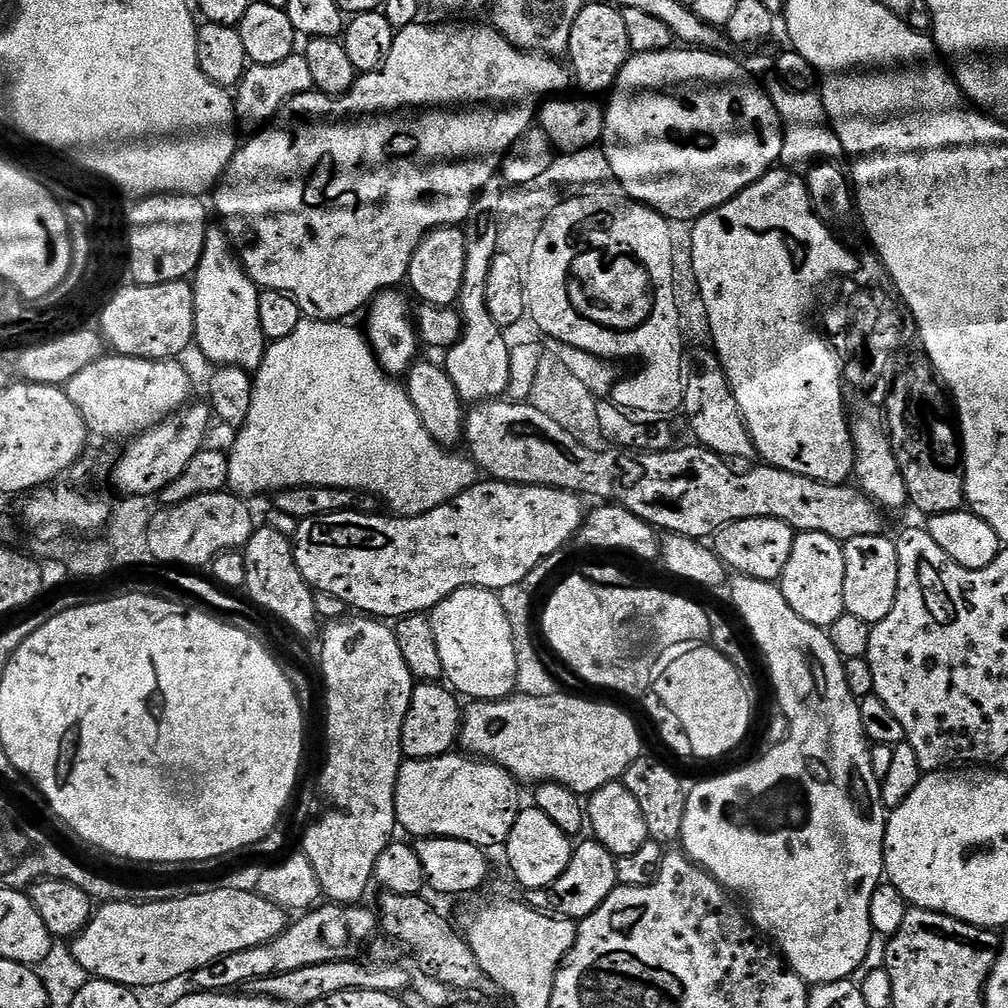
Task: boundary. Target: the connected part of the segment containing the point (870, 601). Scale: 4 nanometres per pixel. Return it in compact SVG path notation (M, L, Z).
M881 534L843 541L846 558L846 578L842 582L844 610L873 626L890 614L898 594L898 550L895 539L886 537Z

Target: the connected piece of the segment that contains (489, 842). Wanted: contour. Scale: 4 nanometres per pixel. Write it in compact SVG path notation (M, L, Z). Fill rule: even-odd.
M449 754L425 760L405 759L400 765L396 779L396 823L412 838L445 836L462 842L476 844L485 850L492 850L495 844L507 845L508 835L516 821L516 815L522 811L518 781L502 766L491 760L473 758L468 754Z

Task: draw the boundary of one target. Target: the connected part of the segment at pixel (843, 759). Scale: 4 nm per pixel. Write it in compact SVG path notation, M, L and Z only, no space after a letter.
M737 575L735 579L732 584L732 604L736 607L737 614L744 619L753 642L760 647L760 652L768 663L768 672L772 675L772 688L776 691L777 702L780 703L777 704L779 711L784 712L788 719L788 737L778 746L768 748L761 760L756 760L745 768L736 768L725 776L704 780L693 788L691 785L687 789L686 818L682 818L682 834L678 844L685 856L689 856L699 868L707 870L723 888L743 901L755 931L757 928L773 940L771 943L778 949L779 955L784 957L792 971L803 978L805 984L815 986L847 980L855 977L855 972L859 973L864 967L864 959L870 950L870 942L874 935L870 922L870 897L874 895L874 890L882 883L884 876L886 809L880 797L881 780L874 774L874 766L870 766L872 749L862 730L862 714L858 714L860 702L857 696L850 694L850 686L846 686L844 661L841 660L838 650L834 650L825 629L816 628L810 622L798 618L798 614L790 610L790 602L786 602L786 598L773 581L755 580L741 575Z

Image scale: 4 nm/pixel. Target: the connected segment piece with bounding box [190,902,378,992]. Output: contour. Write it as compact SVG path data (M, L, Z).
M331 902L321 903L311 910L305 911L301 920L293 919L284 933L274 938L269 944L254 946L250 950L238 950L234 954L226 954L218 958L213 964L207 964L192 973L190 983L193 989L201 992L224 992L225 990L236 990L239 984L249 985L252 981L274 974L286 974L290 970L305 968L311 964L325 964L335 960L346 960L357 955L356 948L360 948L375 932L378 932L378 916L375 911L364 908L360 904L333 904Z

